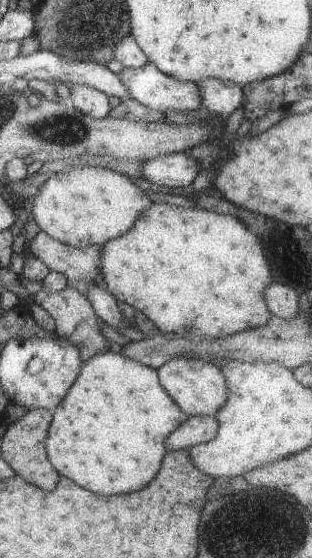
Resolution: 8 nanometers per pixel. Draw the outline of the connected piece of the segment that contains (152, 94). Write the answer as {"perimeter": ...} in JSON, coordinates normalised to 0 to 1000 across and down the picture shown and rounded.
{"perimeter":[[[471,111],[442,124],[397,120],[391,129],[375,134],[388,147],[407,156],[417,176],[433,177],[458,190],[478,192],[494,199],[577,197],[612,201],[644,192],[644,174],[635,154],[606,145],[577,145],[564,140],[522,133],[487,111]]]}

